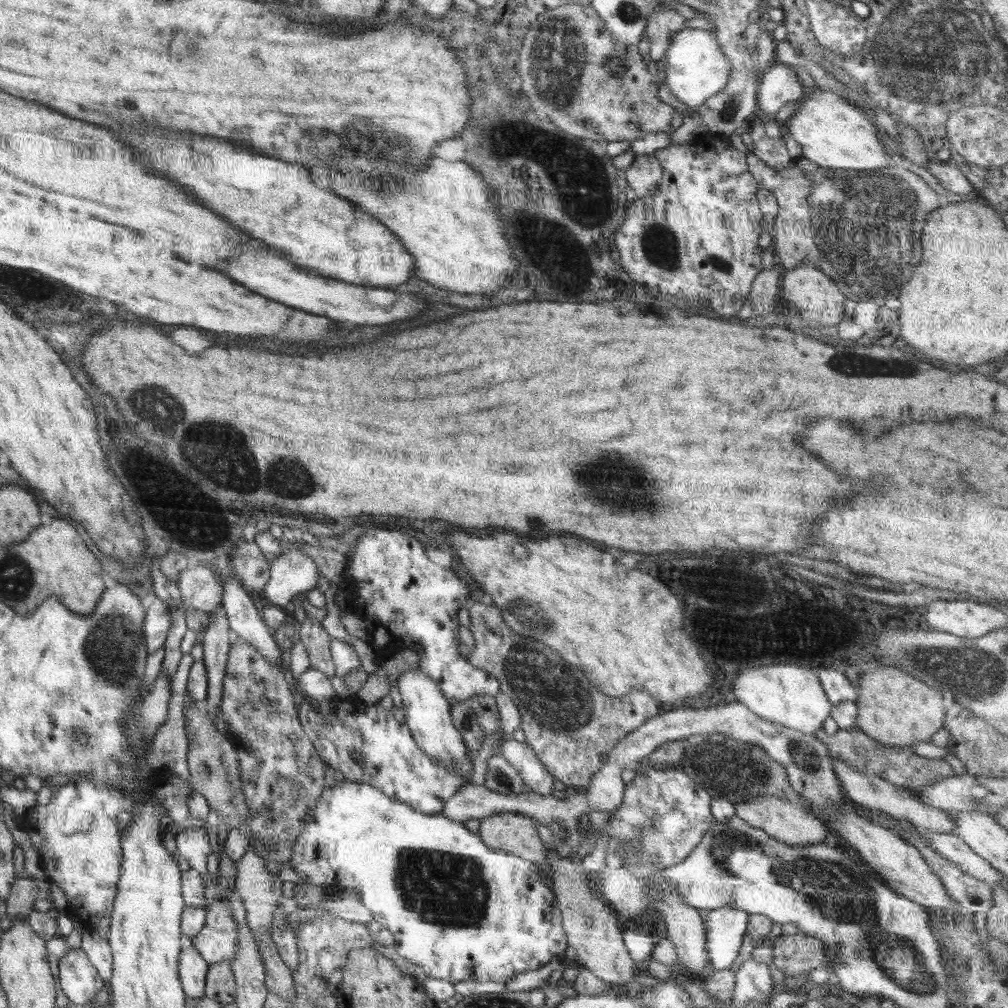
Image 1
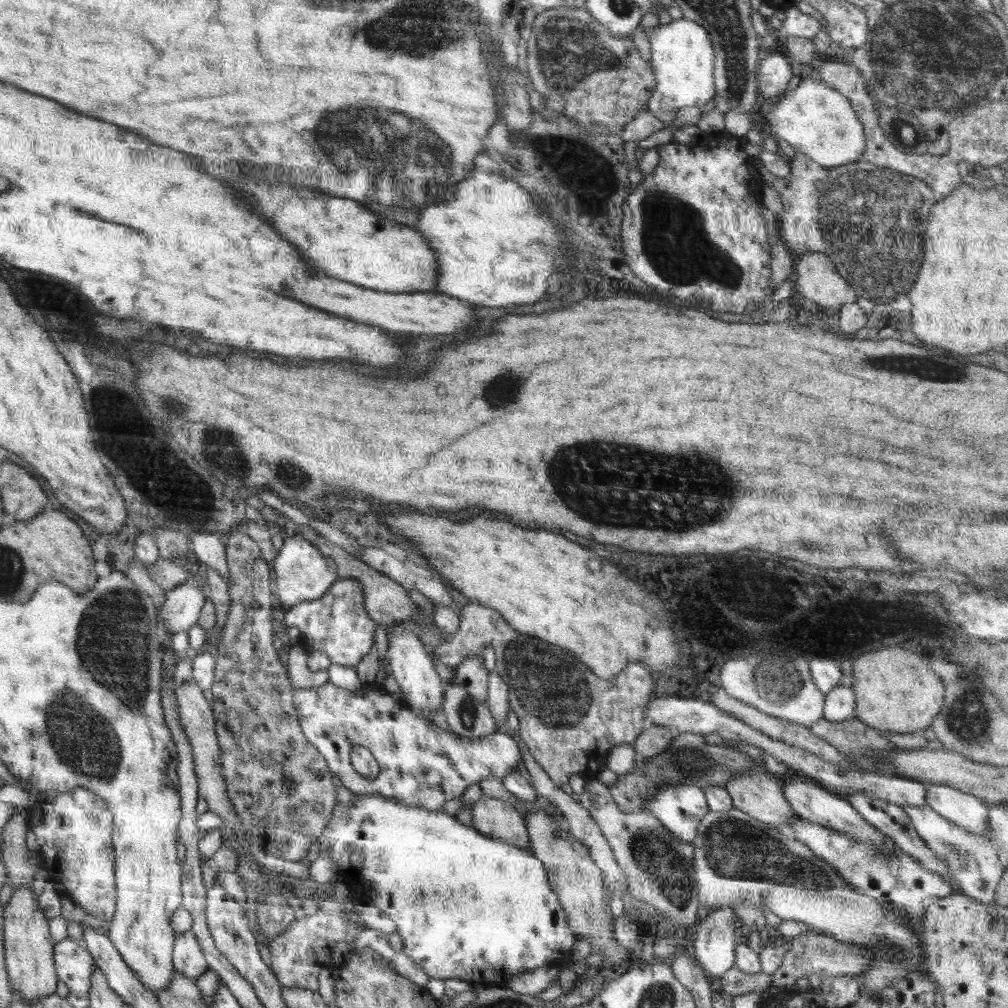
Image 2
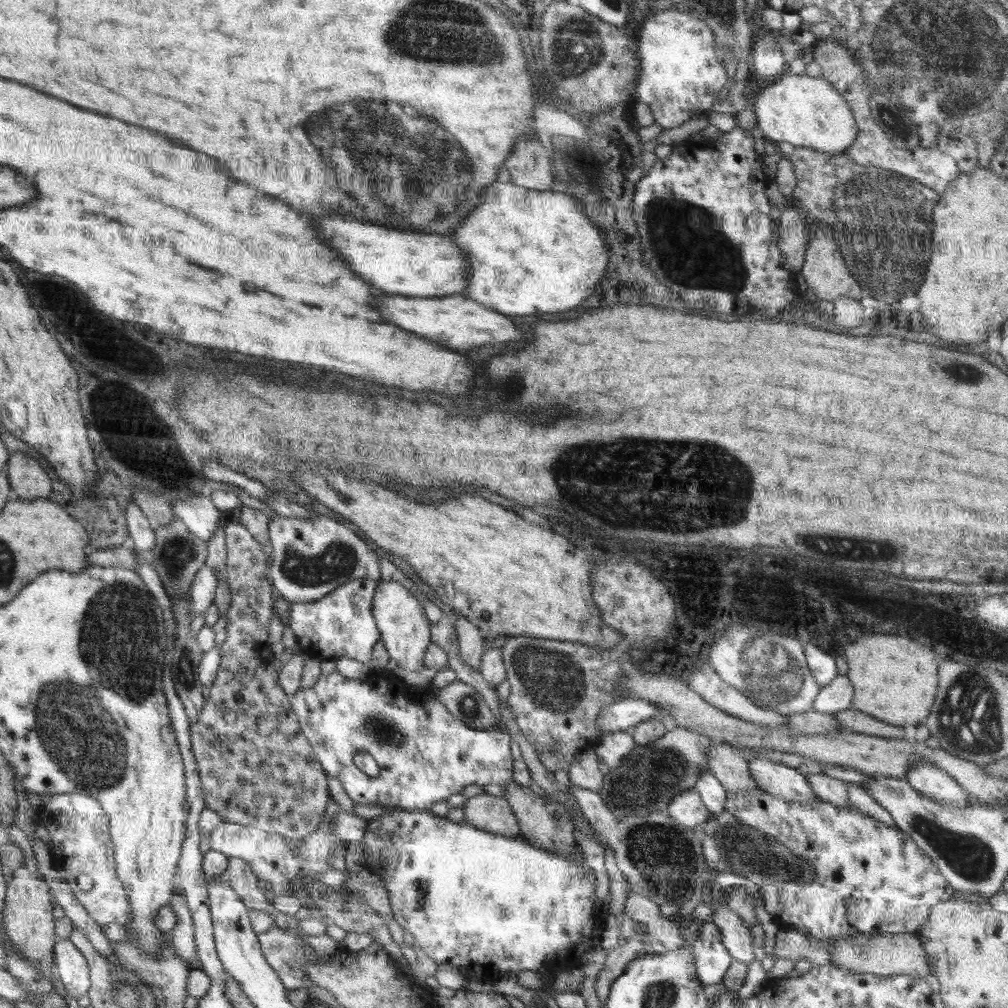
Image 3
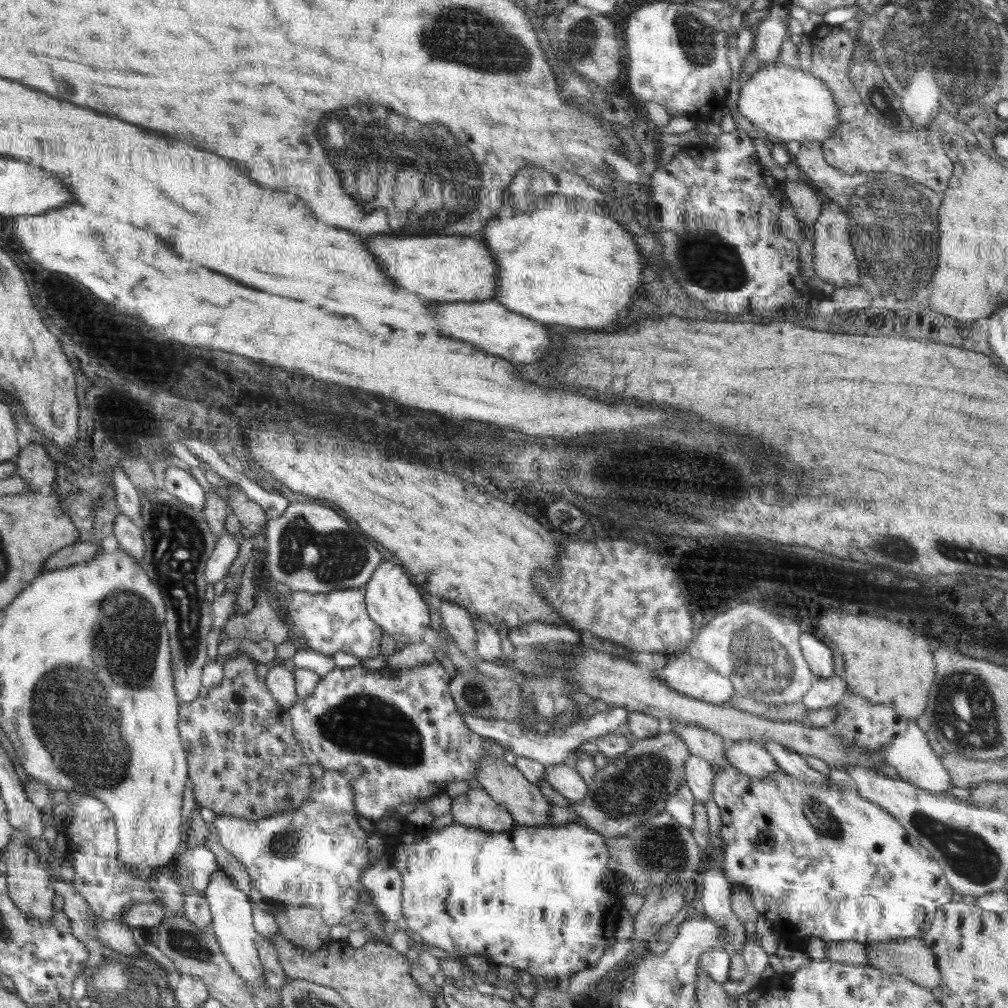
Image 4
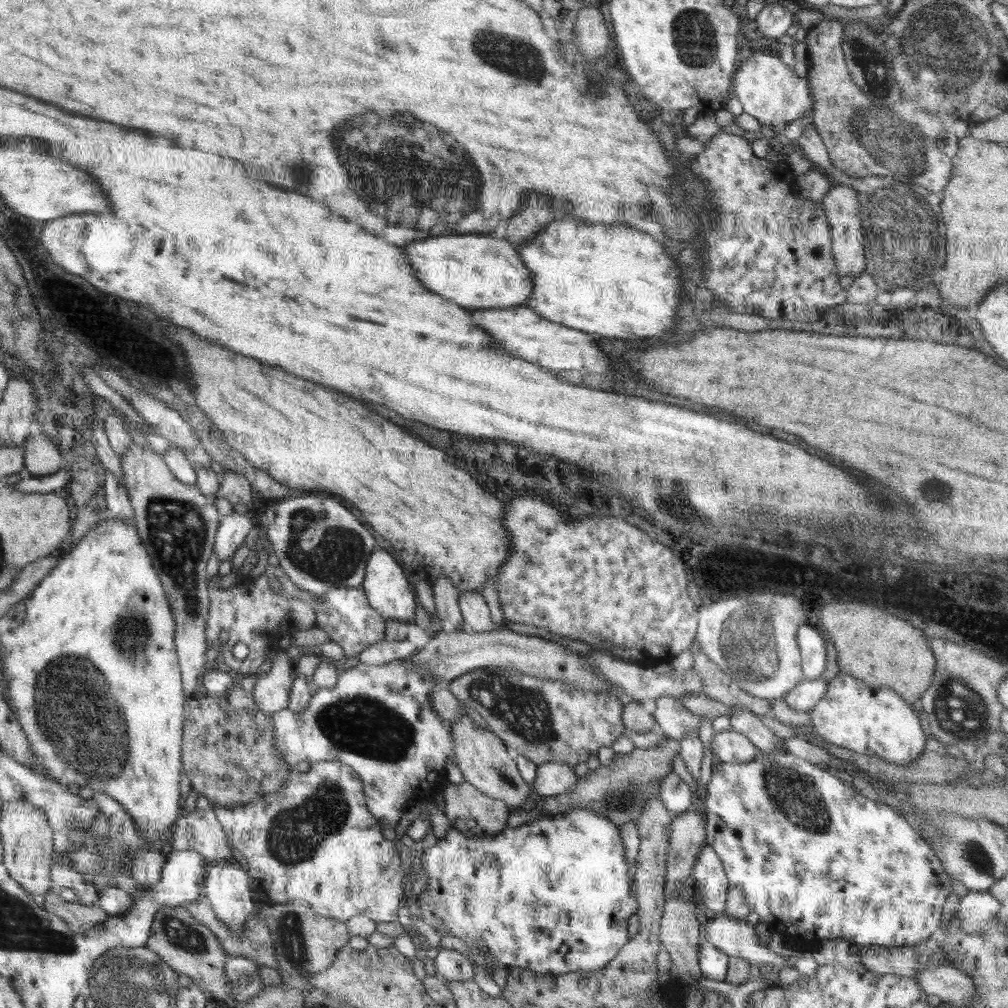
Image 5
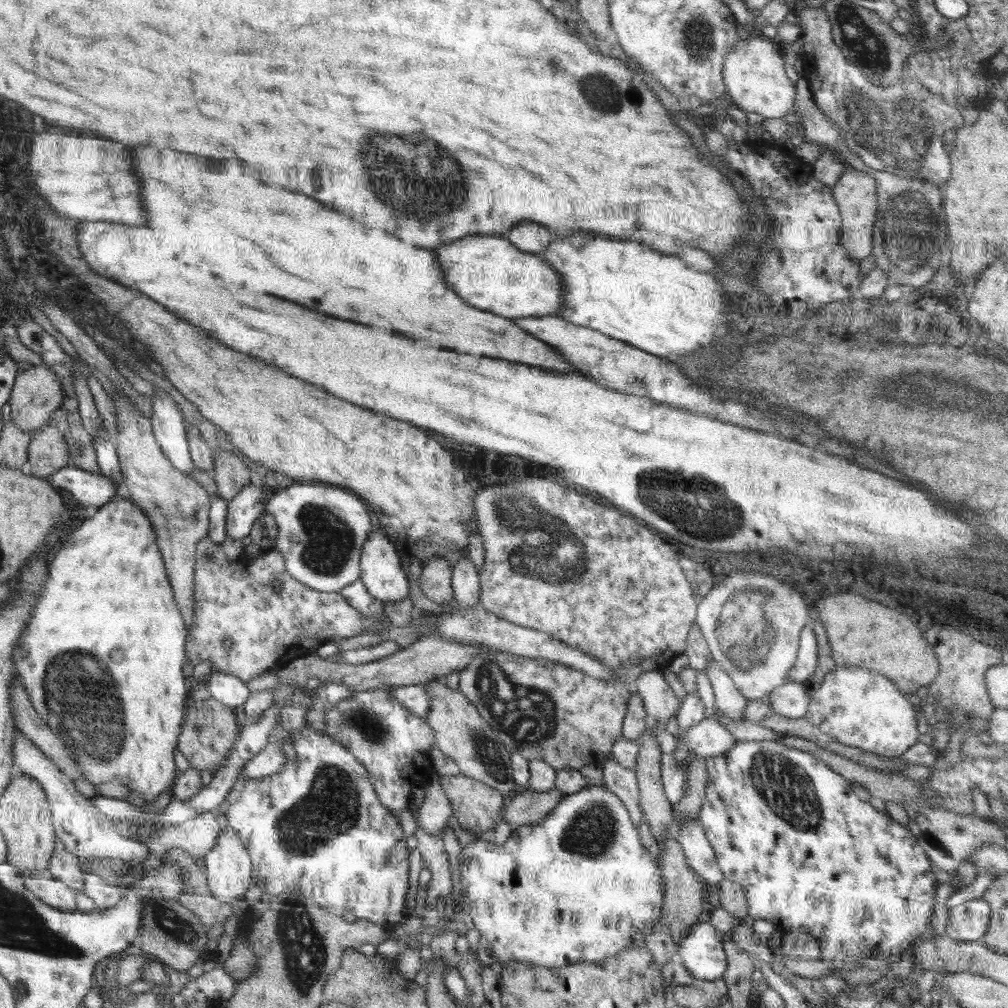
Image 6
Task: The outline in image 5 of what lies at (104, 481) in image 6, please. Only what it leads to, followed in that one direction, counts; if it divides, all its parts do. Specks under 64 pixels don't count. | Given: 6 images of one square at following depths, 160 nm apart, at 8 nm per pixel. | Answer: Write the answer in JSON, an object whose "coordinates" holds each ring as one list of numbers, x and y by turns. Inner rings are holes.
{"coordinates":[[27,468,6,476,6,484,23,493,52,493,68,485,70,472,56,472,54,475,32,475]]}

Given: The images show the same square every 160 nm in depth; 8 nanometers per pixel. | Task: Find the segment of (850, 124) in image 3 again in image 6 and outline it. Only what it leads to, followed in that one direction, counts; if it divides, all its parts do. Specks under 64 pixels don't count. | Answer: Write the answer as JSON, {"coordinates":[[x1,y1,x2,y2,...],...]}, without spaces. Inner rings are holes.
{"coordinates":[[766,32,762,36,751,36,745,40,738,38,732,47,732,52,728,52,728,56,724,58,723,81,730,98,741,110,756,112,765,118,783,118,792,110,797,87,786,76,785,63,778,51,778,46,771,41,771,33]]}

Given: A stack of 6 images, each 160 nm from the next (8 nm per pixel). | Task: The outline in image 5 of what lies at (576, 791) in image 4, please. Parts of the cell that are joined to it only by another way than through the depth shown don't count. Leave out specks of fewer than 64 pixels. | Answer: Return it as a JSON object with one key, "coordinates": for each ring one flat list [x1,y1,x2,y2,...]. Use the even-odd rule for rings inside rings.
{"coordinates":[[544,763,537,765,537,773,531,787,536,797,551,797,571,792,578,780,569,764]]}

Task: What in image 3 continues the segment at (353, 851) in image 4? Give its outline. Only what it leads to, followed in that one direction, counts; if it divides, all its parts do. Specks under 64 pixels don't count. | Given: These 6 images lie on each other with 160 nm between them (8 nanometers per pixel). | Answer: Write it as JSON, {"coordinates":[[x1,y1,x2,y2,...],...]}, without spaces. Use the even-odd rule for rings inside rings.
{"coordinates":[[330,798,325,808,323,822,319,827,308,835,304,843,295,849,281,834,269,833,256,827,244,826,229,822,222,822,214,827,210,834,210,849,223,852,228,857,244,859,250,866,251,871,260,882,263,890,270,890,273,896,290,897,292,891,292,880,294,882,318,881,323,872,331,869,331,860,335,854,335,848,347,845,330,831,330,824,338,811,340,805],[300,874,303,874,301,877]]}

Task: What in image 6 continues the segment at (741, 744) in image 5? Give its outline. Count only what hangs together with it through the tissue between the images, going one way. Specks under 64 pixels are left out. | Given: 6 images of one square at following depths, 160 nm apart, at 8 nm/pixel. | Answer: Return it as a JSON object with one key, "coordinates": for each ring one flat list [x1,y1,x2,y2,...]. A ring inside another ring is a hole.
{"coordinates":[[704,718,689,729,680,730,680,738,690,752,706,758,727,753,738,741,723,724,712,718]]}

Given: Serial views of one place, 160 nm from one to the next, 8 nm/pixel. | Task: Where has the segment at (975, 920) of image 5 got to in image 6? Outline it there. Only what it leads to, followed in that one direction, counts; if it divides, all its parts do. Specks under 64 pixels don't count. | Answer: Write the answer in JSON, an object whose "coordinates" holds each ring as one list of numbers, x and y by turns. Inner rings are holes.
{"coordinates":[[982,898,949,908,946,936,958,941,981,940,988,930,991,912,992,908]]}

